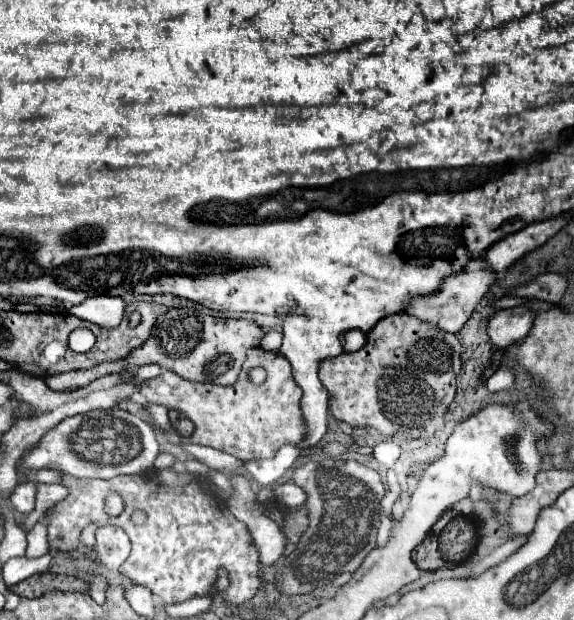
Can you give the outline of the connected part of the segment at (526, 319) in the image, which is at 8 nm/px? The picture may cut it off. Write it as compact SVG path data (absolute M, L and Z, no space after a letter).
M522 305L506 311L496 311L488 321L486 333L496 347L506 349L528 335L532 321L534 321L534 313Z

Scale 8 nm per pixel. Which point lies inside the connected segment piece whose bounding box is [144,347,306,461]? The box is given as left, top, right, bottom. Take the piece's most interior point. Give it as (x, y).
(249, 421)

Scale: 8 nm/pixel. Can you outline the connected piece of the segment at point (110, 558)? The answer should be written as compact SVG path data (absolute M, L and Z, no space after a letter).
M104 525L96 531L94 551L96 551L96 559L106 569L116 571L122 565L122 561L126 561L126 557L130 553L130 539L126 537L124 529Z

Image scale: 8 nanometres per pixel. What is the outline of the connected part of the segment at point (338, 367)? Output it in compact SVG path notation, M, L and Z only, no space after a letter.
M398 313L378 321L360 351L322 361L318 377L330 393L330 411L336 419L356 429L374 429L384 437L434 435L444 427L444 413L456 395L460 355L456 335Z

